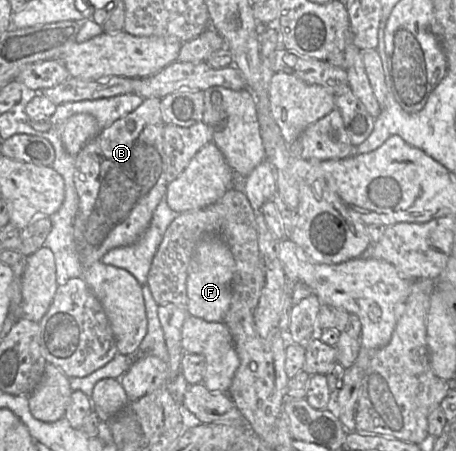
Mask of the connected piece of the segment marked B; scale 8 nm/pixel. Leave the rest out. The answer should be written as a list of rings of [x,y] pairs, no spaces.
[[[145,98],[134,111],[102,129],[77,154],[74,180],[79,206],[74,236],[84,270],[102,261],[110,250],[135,243],[149,227],[168,185],[164,127],[161,99]]]

